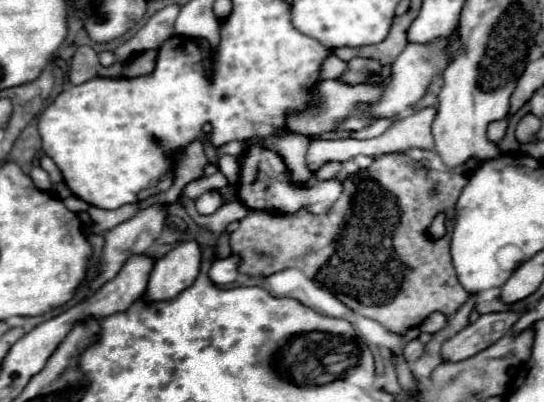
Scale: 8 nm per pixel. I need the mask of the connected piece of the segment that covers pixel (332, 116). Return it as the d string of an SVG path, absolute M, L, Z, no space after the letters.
M387 78L381 85L367 85L367 83L357 83L357 85L347 85L347 83L341 83L341 81L335 81L335 79L329 79L329 81L321 81L321 85L317 85L317 95L321 97L321 105L313 105L313 109L309 109L309 113L305 113L305 117L289 117L287 121L287 129L289 131L295 131L295 133L301 133L301 135L307 135L307 137L315 137L315 135L323 135L323 133L331 133L337 125L337 121L343 121L351 115L357 113L357 107L367 103L367 87L373 87L375 93L371 97L369 103L377 101L390 78Z

